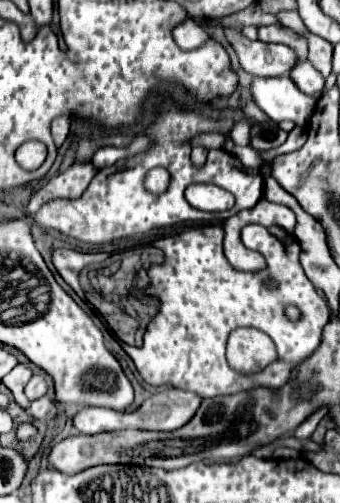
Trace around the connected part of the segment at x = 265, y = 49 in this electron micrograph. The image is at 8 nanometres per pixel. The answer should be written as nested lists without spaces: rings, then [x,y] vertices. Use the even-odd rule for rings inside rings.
[[[225,28],[225,36],[235,48],[245,72],[255,76],[289,76],[289,72],[301,62],[299,56],[283,44],[249,42],[241,38],[239,30]]]

